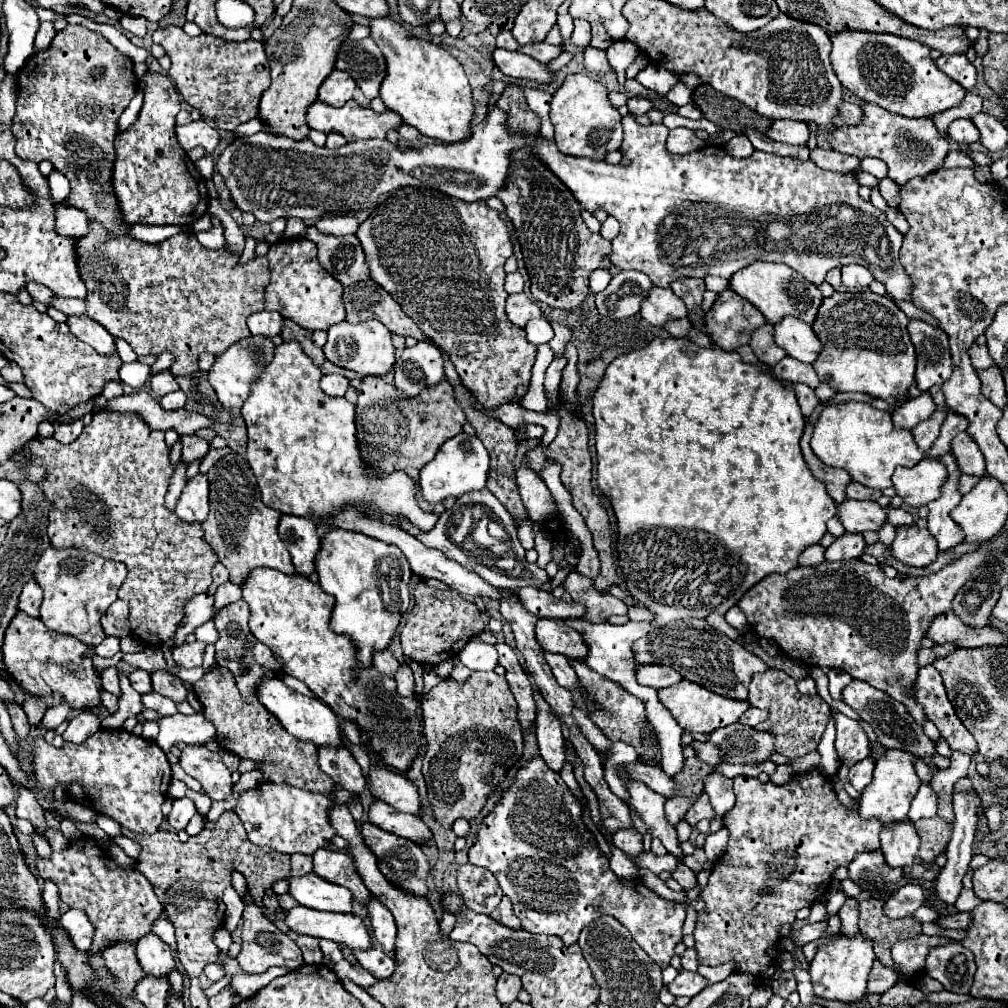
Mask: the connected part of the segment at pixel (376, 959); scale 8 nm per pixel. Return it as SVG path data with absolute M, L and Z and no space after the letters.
M380 947L352 949L352 955L366 971L378 979L386 979L390 973L394 973L394 959L388 957Z

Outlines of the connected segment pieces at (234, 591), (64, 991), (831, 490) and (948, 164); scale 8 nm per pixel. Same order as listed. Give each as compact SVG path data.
M228 581L228 583L222 583L222 585L216 589L214 599L216 599L216 601L214 601L214 607L216 607L216 611L220 611L222 607L226 607L226 605L230 605L230 603L240 601L240 599L242 599L242 591L240 591L240 587L238 587L236 583Z
M56 961L56 967L54 967L54 973L56 973L56 997L62 1001L62 1003L66 1003L66 1005L70 1005L72 1003L72 995L70 995L70 985L66 983L66 975L64 975L64 969L60 967L60 963Z
M806 417L806 429L804 429L804 435L802 435L802 441L800 441L800 447L802 447L802 455L804 455L804 461L806 465L810 467L812 475L822 481L826 485L826 491L828 495L836 501L836 503L842 503L842 499L846 499L846 485L850 481L850 475L846 471L838 471L838 469L832 469L832 467L826 467L810 449L810 439L812 439L812 429L814 425L808 421Z
M950 151L942 163L944 169L952 168L974 168L976 164L970 158L969 155L965 153L960 153L960 151Z

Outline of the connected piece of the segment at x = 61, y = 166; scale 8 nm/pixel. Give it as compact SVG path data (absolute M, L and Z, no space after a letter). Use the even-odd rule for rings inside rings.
M66 25L66 29L58 31L56 37L52 39L50 47L44 49L44 51L38 51L34 53L28 63L16 73L16 83L18 83L18 103L16 103L16 115L14 115L14 123L12 123L12 133L16 137L16 155L22 157L22 159L30 159L30 161L52 161L54 167L58 171L62 171L68 179L70 179L70 187L72 187L72 193L68 195L68 203L72 207L78 207L78 209L84 209L88 213L88 217L92 219L92 229L88 231L88 235L80 237L78 239L78 265L82 267L82 279L90 291L90 295L86 297L86 315L94 321L98 321L100 325L104 325L108 329L110 335L114 337L122 337L130 343L130 347L134 349L136 355L160 355L164 351L170 351L174 355L174 363L172 363L172 373L174 375L188 375L188 373L196 373L198 371L198 357L202 353L212 353L212 355L222 355L234 341L250 335L248 331L248 325L246 325L246 319L250 313L254 311L262 311L264 309L264 289L266 289L266 283L270 283L270 269L268 269L268 263L264 257L254 257L252 261L248 261L246 265L240 265L238 263L238 257L234 255L228 255L226 249L218 249L218 251L212 251L212 249L206 249L202 247L196 237L192 233L178 233L170 239L166 239L164 243L156 243L156 245L148 245L144 241L136 241L132 237L128 237L128 233L124 231L126 223L122 221L122 217L118 217L118 205L116 205L116 199L114 199L114 193L112 193L112 187L110 187L110 175L112 175L112 165L114 165L114 137L116 137L116 123L118 123L118 117L122 115L124 107L130 103L130 99L134 97L136 93L136 85L138 85L138 79L134 75L134 63L130 57L126 57L124 53L120 53L104 35L96 33L96 31L90 31L82 25ZM92 69L100 69L104 71L102 77L92 77L90 71Z

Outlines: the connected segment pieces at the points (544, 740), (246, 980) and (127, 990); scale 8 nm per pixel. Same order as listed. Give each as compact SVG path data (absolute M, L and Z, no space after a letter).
M542 695L536 697L538 715L536 715L536 735L538 735L538 749L542 759L550 763L556 771L562 769L562 763L566 761L566 749L564 749L564 737L560 731L558 719L552 715L550 705L542 699Z
M228 957L228 959L226 959L226 973L230 973L230 975L234 977L234 979L232 979L232 987L238 991L238 995L240 995L242 999L246 999L246 997L254 995L258 989L262 989L264 985L268 985L272 979L284 975L286 969L282 969L282 967L270 967L268 971L264 971L264 973L260 973L260 975L246 975L246 973L240 971L238 963Z
M118 941L102 951L106 969L118 979L122 993L128 997L134 991L134 985L142 977L142 967L136 959L136 947L130 941Z

